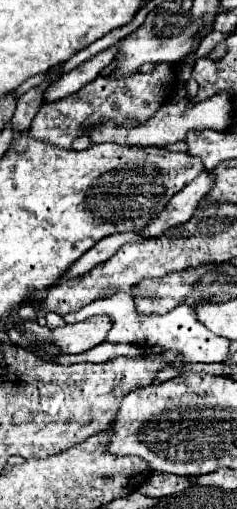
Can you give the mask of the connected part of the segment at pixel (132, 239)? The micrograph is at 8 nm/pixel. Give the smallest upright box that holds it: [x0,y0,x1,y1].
[61,233,147,281]

